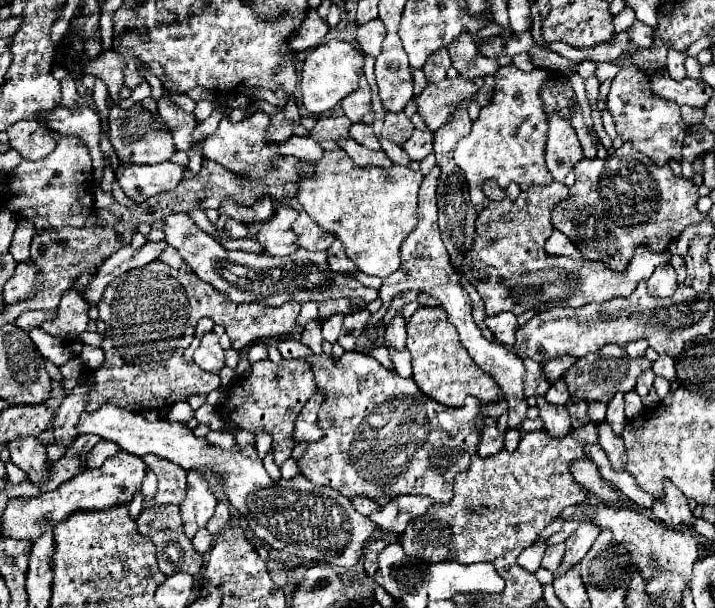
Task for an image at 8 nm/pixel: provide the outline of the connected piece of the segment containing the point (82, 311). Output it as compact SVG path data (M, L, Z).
M97 269L83 271L75 279L75 285L69 291L65 291L56 309L55 319L45 321L41 325L41 329L45 333L59 337L59 339L75 339L79 333L87 331L91 303L83 298L83 291L91 283L91 277L95 277L95 273L97 273Z

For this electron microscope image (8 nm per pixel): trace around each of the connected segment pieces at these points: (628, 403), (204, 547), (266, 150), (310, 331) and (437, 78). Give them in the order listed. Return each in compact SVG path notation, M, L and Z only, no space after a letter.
M629 391L625 395L625 413L627 417L639 417L639 413L643 411L643 403L641 403L641 397L637 395L637 391Z
M199 529L199 531L195 533L195 537L191 539L195 551L201 553L201 555L205 555L205 553L211 549L211 541L213 541L213 535L211 535L207 529Z
M253 111L249 117L245 117L239 123L233 123L227 117L223 117L217 131L211 137L207 137L203 143L203 157L219 163L221 167L239 177L249 177L249 179L263 177L267 167L271 167L271 157L279 155L277 145L265 141L267 125L269 125L269 115L265 115L263 111Z
M313 319L307 329L301 333L301 343L307 345L313 353L321 353L321 343L323 343L323 337L321 337L321 325L317 319Z
M437 49L435 53L431 53L431 57L427 57L427 63L423 67L427 82L438 84L446 78L449 67L451 67L451 57L447 49Z

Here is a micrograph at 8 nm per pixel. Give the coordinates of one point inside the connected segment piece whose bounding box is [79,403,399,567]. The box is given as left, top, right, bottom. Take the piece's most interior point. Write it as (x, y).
(293, 516)

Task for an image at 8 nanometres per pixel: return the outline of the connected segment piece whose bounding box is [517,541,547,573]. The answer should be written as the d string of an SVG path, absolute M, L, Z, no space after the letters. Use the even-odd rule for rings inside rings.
M537 541L537 543L533 543L531 547L527 547L527 549L517 557L517 563L519 563L523 569L527 569L527 571L533 573L533 571L539 569L545 549L547 549L547 545L545 545L543 541Z

